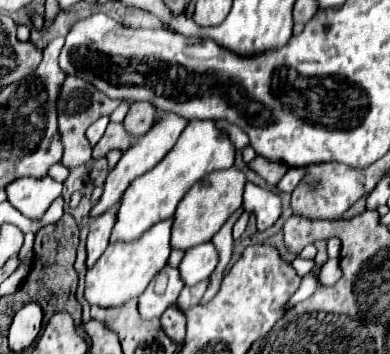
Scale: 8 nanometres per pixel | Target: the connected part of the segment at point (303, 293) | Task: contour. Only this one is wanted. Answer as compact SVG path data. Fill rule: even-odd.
M307 274L305 278L303 278L303 282L301 282L301 286L299 286L299 290L293 294L293 298L289 299L288 303L285 305L287 309L291 309L291 306L295 306L295 304L299 304L299 302L303 302L303 300L307 300L313 292L315 292L315 288L317 288L317 278L315 276L311 276L311 274Z

